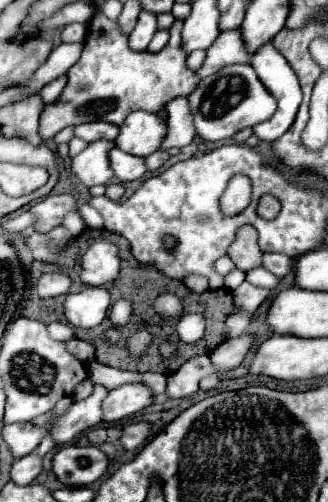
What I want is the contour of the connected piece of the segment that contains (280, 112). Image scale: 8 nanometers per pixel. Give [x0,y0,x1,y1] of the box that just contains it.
[251,43,301,141]

